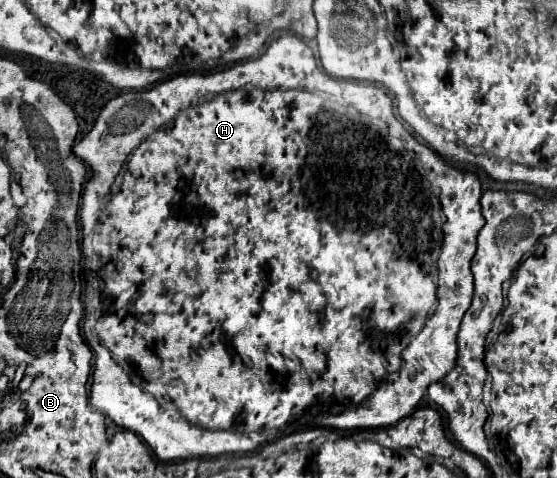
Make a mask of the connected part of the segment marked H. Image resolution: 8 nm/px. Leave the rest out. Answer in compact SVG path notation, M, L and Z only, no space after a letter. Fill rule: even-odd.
M288 32L276 38L266 48L266 52L256 60L236 62L224 70L210 74L178 74L150 90L122 92L102 108L94 128L74 146L74 154L80 160L84 160L92 170L92 176L84 186L79 210L82 229L81 250L84 259L84 276L86 276L84 308L90 310L94 318L98 318L94 326L96 332L86 331L84 321L82 327L86 342L94 354L90 404L96 410L104 412L106 416L110 416L118 426L140 434L146 440L146 444L152 448L156 458L162 462L178 460L178 458L214 458L222 454L256 452L266 442L266 434L262 434L262 430L284 430L290 424L294 424L292 428L296 430L296 422L300 426L298 432L312 428L328 428L328 426L340 430L384 428L396 424L400 418L406 418L424 396L428 384L442 380L456 364L458 326L472 302L470 260L476 252L476 236L484 226L484 218L480 214L480 196L482 196L480 180L472 172L448 166L448 162L442 160L438 153L417 142L394 116L392 97L385 88L372 82L330 78L322 66L320 50L313 49L308 48L302 42L302 38ZM208 94L212 96L216 94L216 98L208 98L208 102L198 102L202 96ZM344 158L346 160L352 158L354 164L366 164L366 172L370 172L370 184L338 182L336 178L338 172L348 172L346 168L354 168L354 164L348 166L348 162L342 162ZM294 162L300 168L298 174L304 176L304 182L294 182ZM436 296L438 296L438 306L430 316L430 310L436 304ZM171 410L178 410L182 418L178 414L176 416L171 414ZM324 418L330 418L328 426Z

